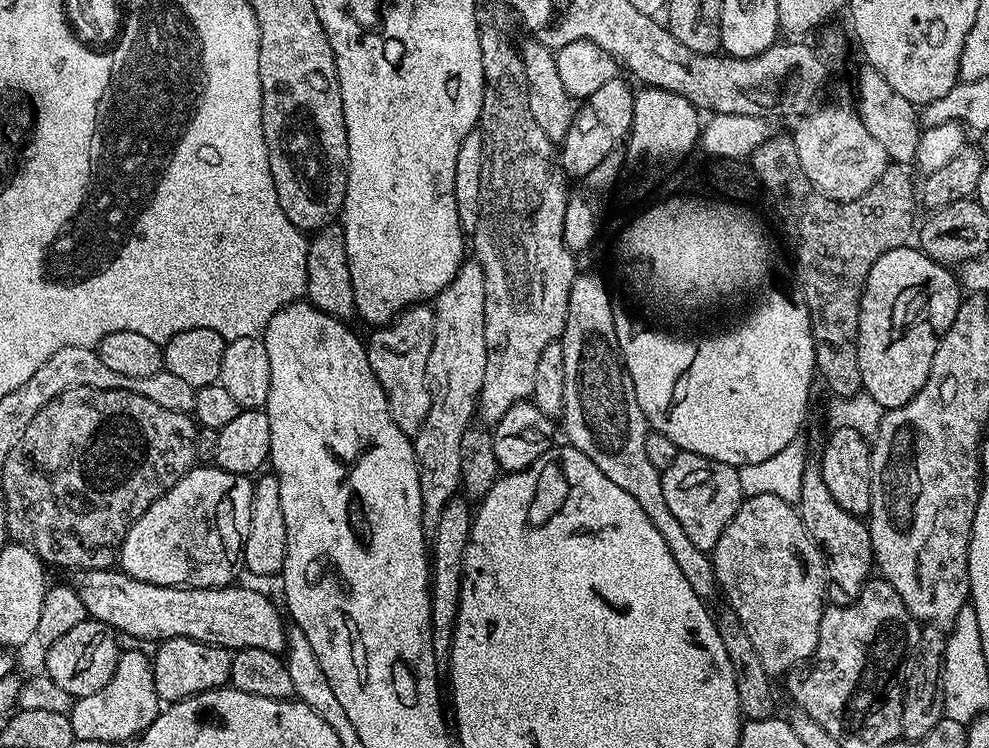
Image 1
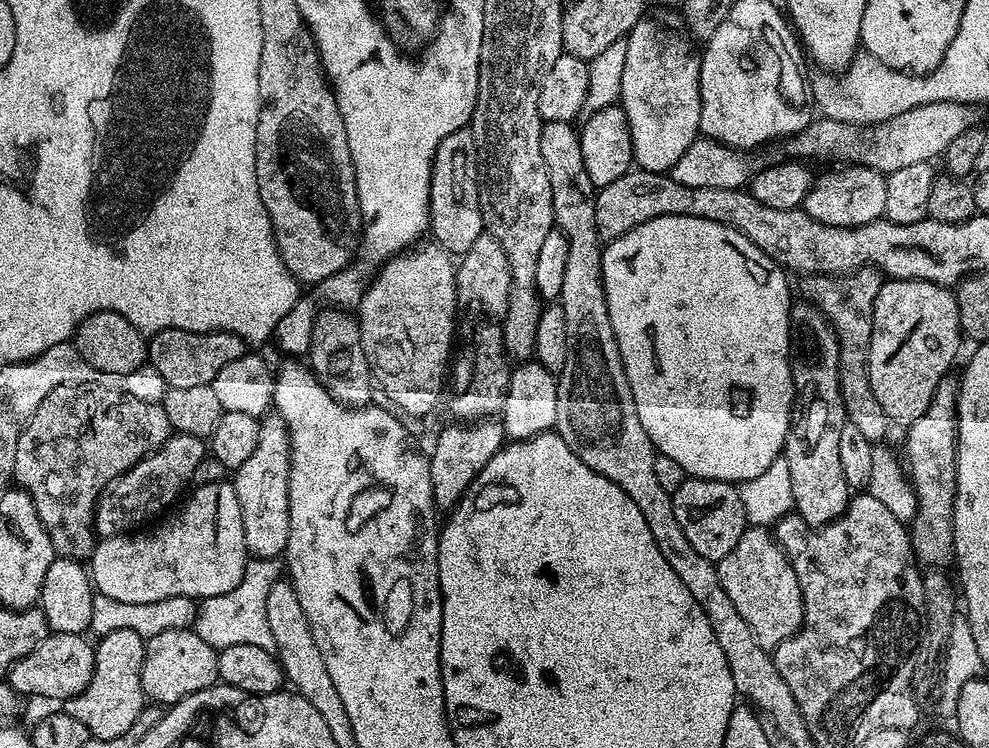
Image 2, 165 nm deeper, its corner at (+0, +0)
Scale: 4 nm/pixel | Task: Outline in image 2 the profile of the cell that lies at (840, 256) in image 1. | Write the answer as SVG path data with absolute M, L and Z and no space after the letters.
M875 267L859 268L847 276L805 275L803 299L813 304L831 322L840 343L838 378L842 390L844 415L847 423L855 426L874 446L887 441L890 421L886 410L878 402L874 390L870 390L870 338L872 337L872 315L878 290L884 285L885 277Z

